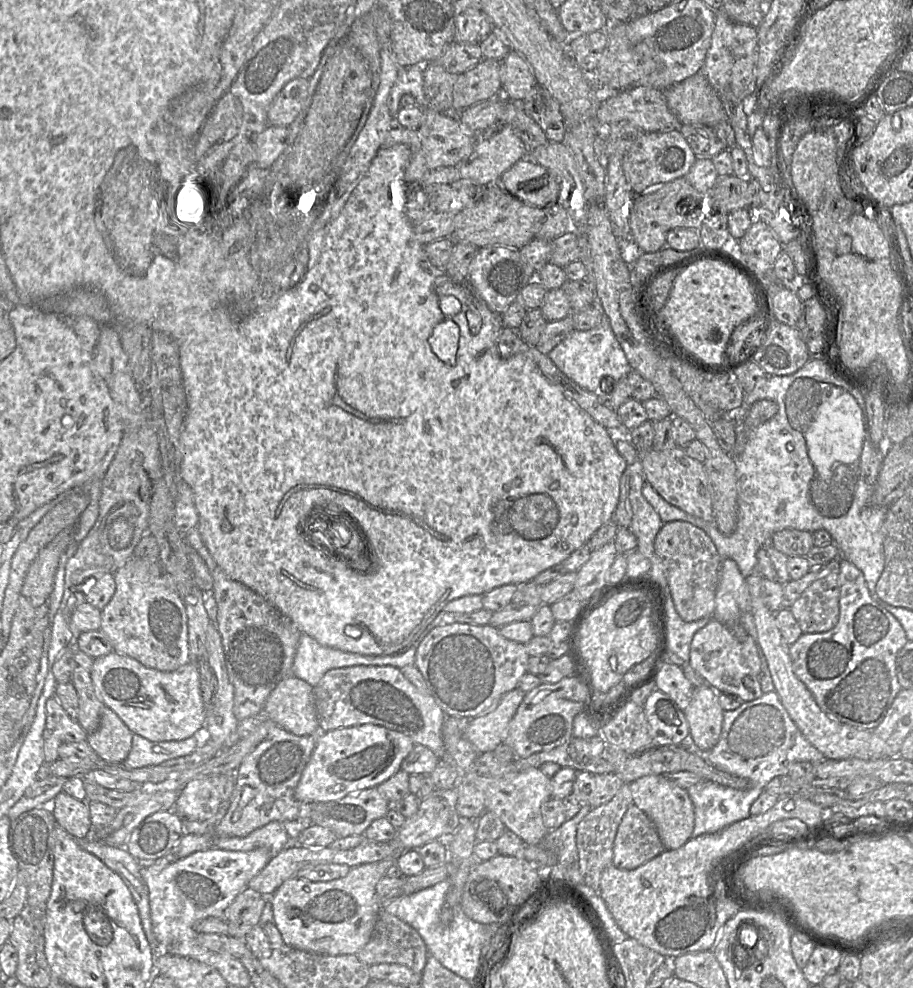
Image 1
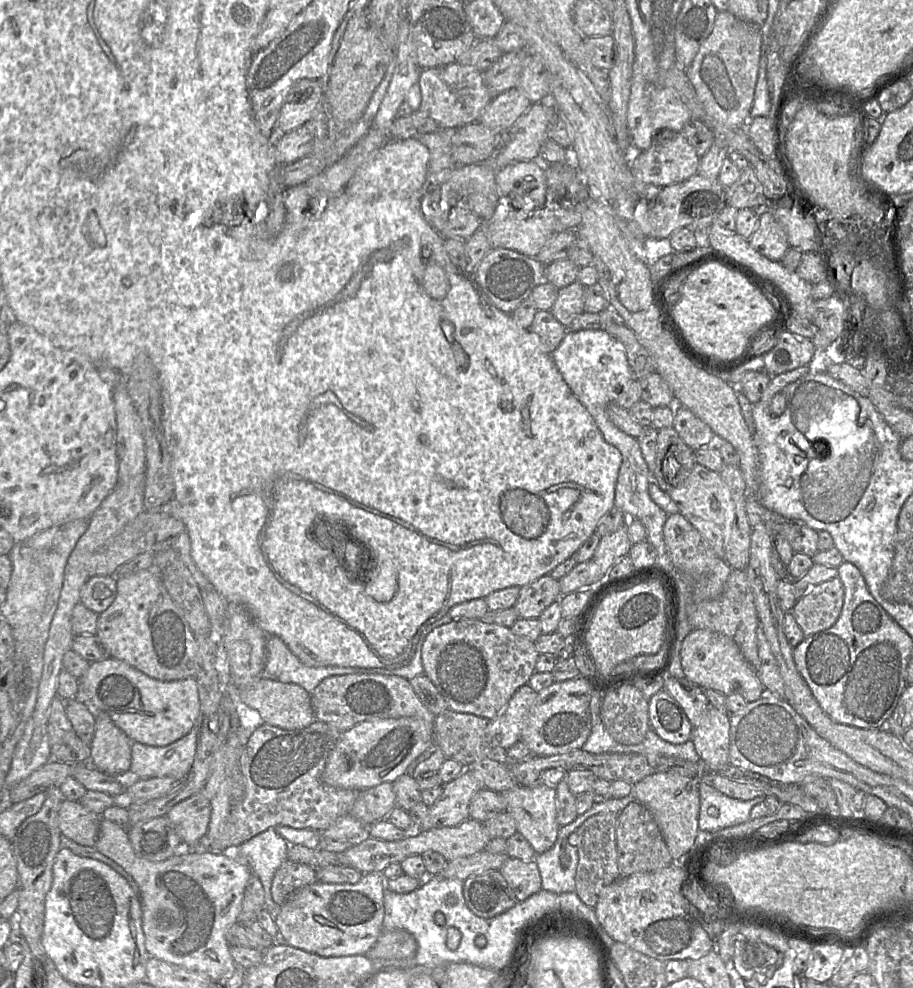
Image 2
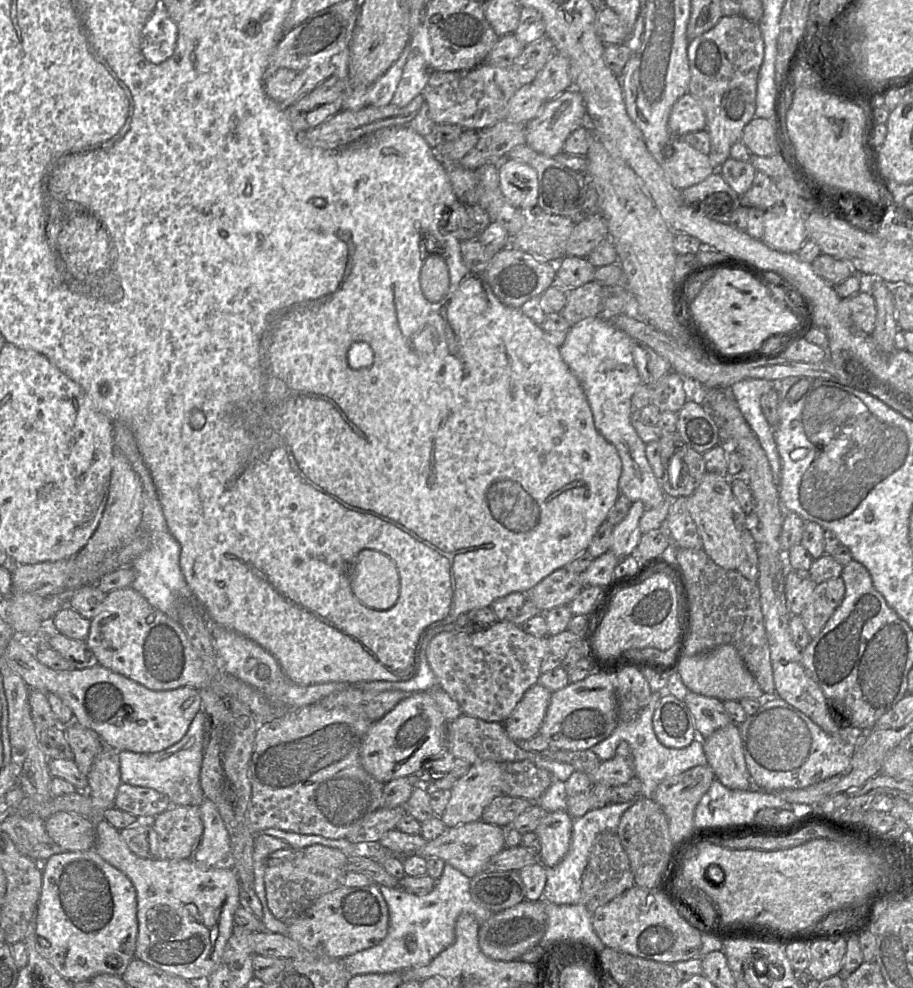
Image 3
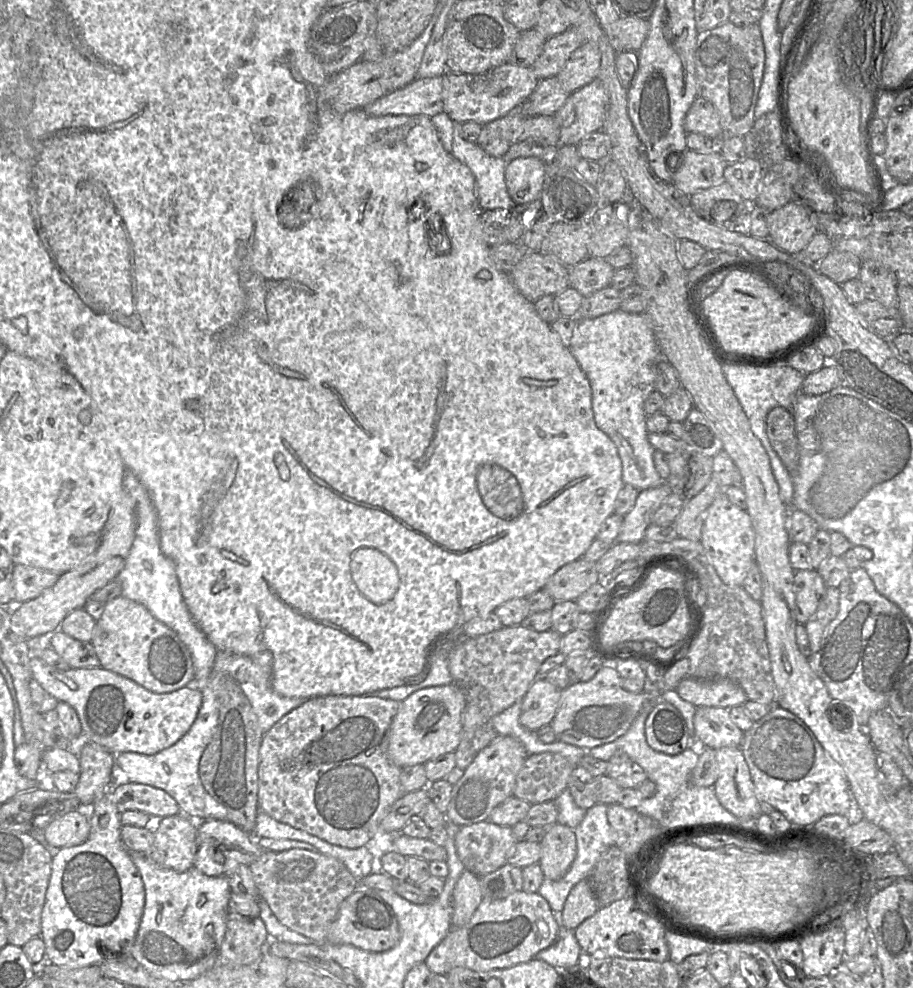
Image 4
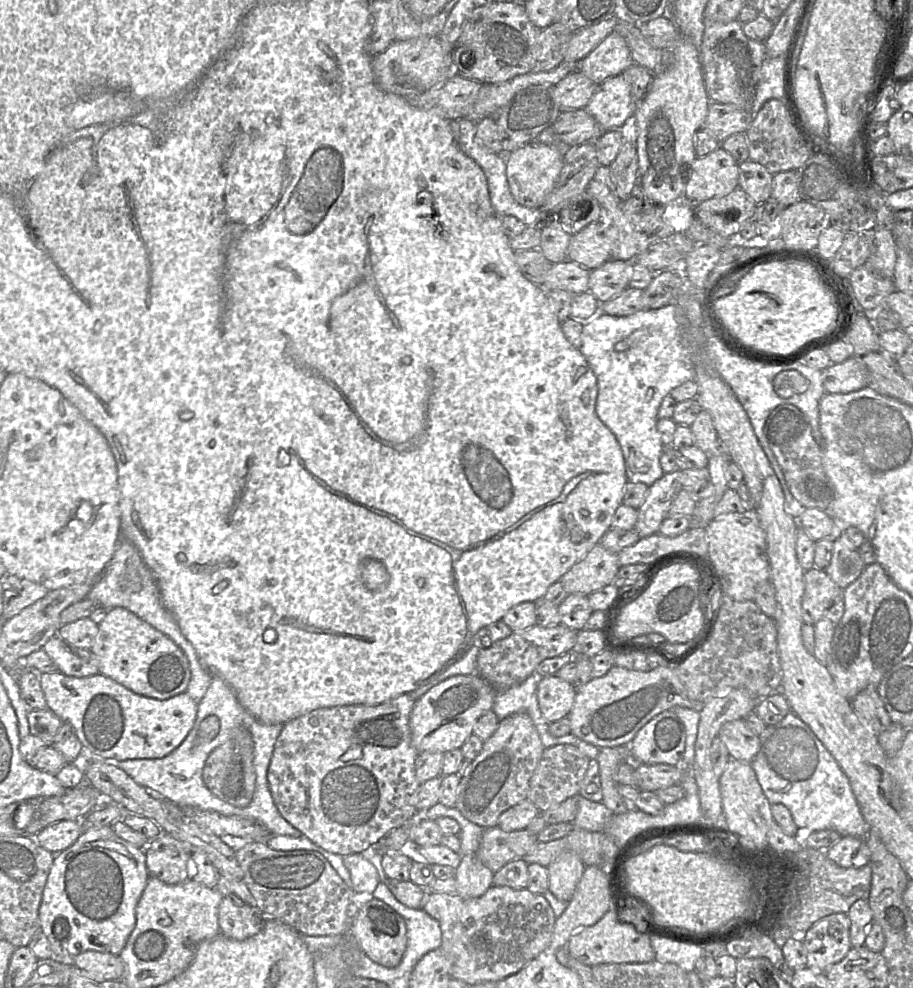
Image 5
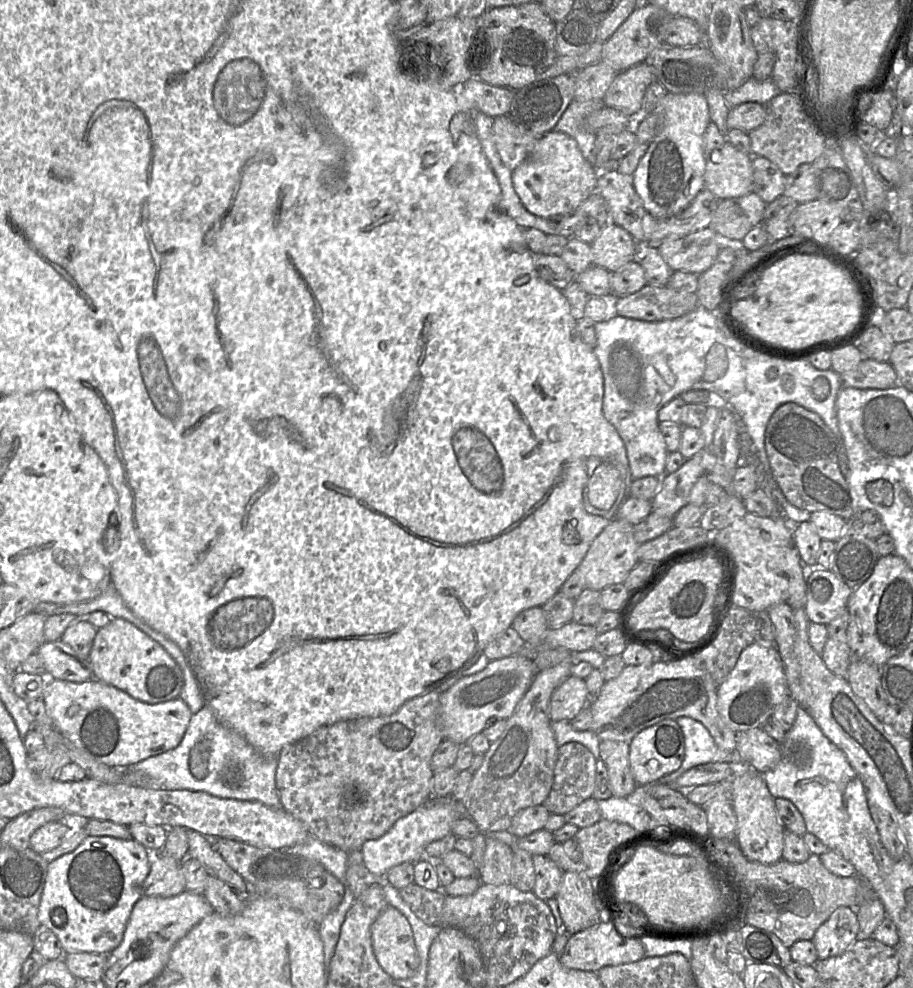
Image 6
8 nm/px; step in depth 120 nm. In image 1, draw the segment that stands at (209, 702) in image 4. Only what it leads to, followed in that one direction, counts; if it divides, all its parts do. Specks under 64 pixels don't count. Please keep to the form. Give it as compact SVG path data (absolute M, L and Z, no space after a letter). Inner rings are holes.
M134 734L132 749L123 764L132 769L156 766L167 760L190 755L199 742L197 735L181 741L151 742Z

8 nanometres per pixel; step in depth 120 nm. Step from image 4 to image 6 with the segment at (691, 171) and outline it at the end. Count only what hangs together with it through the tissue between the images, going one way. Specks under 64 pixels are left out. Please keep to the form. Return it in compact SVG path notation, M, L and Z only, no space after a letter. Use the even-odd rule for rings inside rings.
M729 142L714 150L706 158L704 173L705 189L708 189L719 199L735 198L747 195L753 191L752 156L738 151Z

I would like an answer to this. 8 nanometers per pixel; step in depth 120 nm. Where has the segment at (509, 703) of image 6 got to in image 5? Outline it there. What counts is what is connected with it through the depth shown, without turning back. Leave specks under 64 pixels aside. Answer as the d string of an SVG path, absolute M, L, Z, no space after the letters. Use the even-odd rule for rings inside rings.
M478 674L456 675L431 687L415 701L410 715L414 747L420 754L461 748L479 717L492 710L495 698L496 690Z

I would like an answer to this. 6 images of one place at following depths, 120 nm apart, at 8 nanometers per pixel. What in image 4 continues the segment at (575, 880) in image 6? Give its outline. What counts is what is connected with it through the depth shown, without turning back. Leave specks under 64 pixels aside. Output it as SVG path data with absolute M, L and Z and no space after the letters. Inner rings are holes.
M556 822L549 826L540 845L539 865L545 878L560 880L576 857L577 844L574 829Z

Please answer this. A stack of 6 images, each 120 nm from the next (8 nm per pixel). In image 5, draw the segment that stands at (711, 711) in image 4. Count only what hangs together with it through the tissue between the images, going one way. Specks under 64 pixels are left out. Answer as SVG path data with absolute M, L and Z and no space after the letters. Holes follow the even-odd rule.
M744 719L725 723L718 736L734 760L751 762L760 748L759 736L748 728Z

